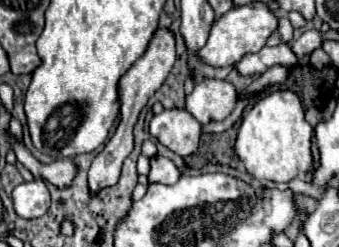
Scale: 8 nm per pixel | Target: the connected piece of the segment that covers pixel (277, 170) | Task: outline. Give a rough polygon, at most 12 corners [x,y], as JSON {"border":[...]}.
{"border":[[296,93],[260,99],[236,155],[254,179],[310,173],[312,127]]}

